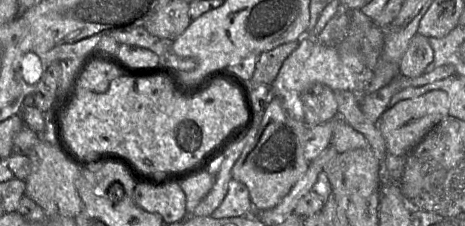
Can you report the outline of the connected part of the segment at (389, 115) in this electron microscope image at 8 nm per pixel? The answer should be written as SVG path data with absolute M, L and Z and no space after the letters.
M431 90L420 96L404 99L389 107L380 117L378 127L385 140L387 152L392 155L408 154L441 120L449 116L447 93Z

